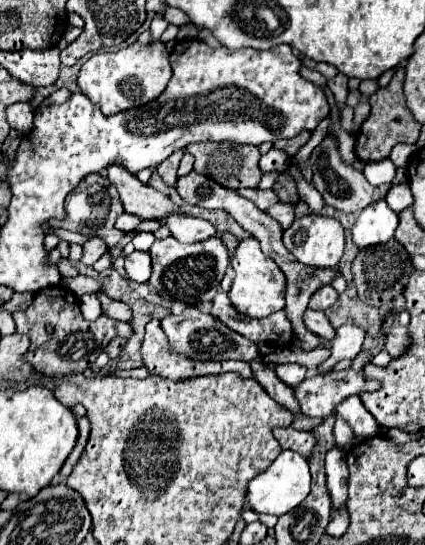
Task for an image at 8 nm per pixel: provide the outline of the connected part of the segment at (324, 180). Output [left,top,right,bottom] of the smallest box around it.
[309,135,391,213]

